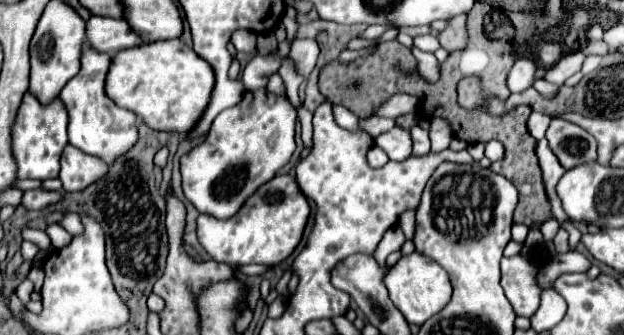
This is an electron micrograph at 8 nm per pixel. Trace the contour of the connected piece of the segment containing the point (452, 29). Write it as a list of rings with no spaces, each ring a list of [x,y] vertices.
[[[455,16],[447,22],[445,30],[439,32],[439,44],[467,44],[467,30],[465,30],[467,16]]]

